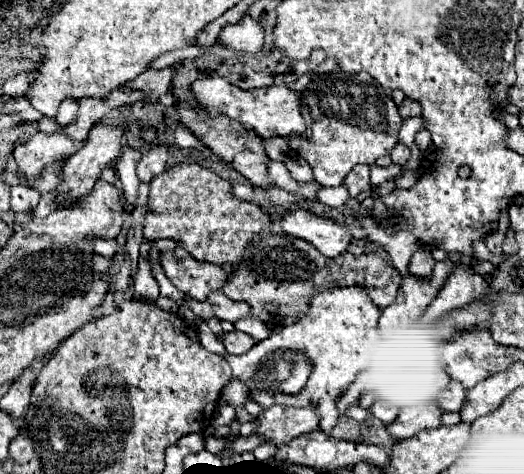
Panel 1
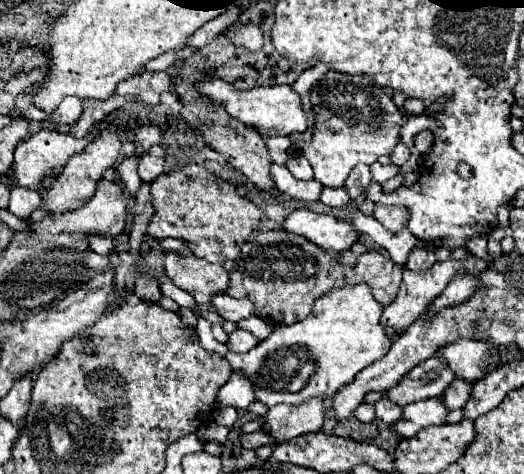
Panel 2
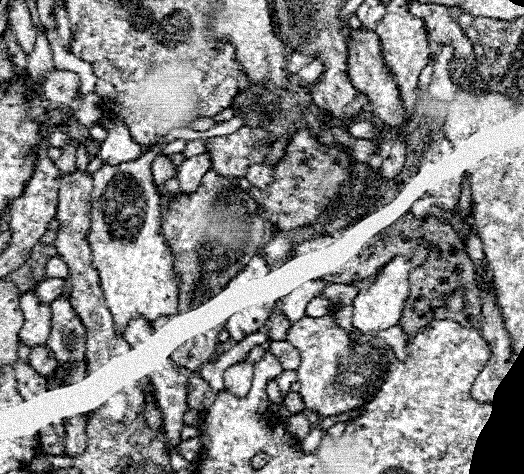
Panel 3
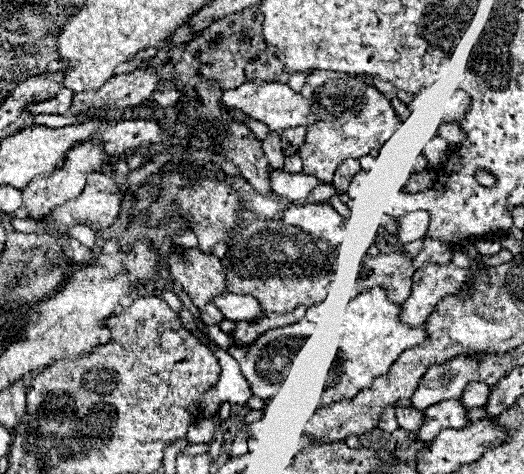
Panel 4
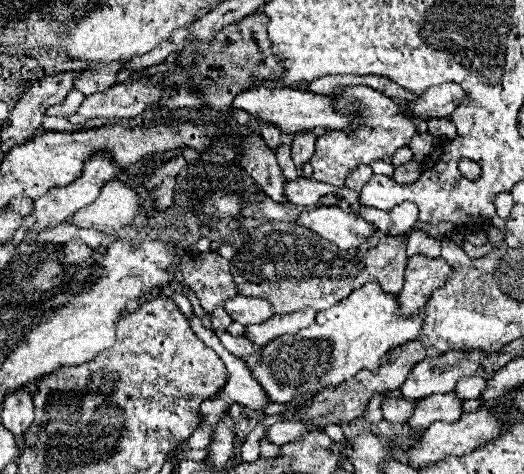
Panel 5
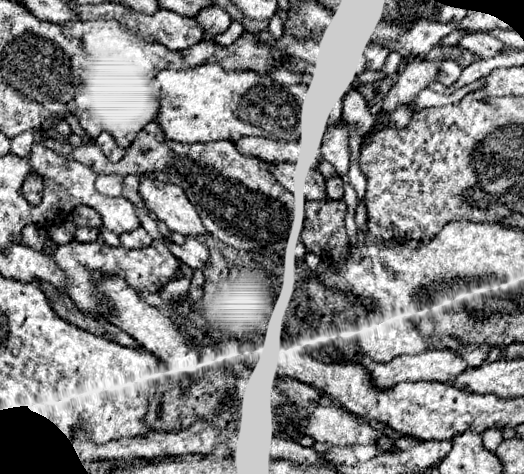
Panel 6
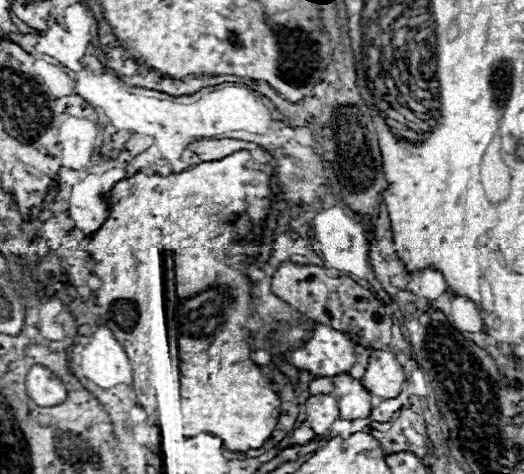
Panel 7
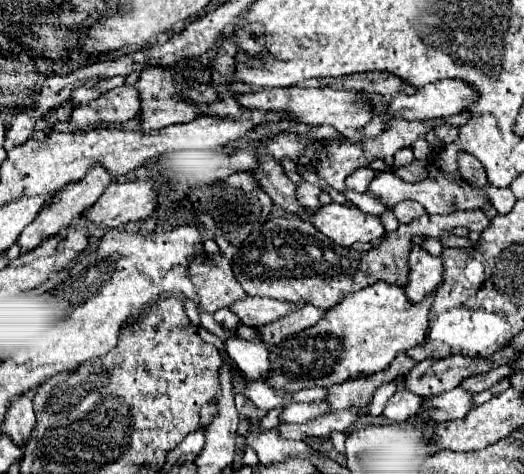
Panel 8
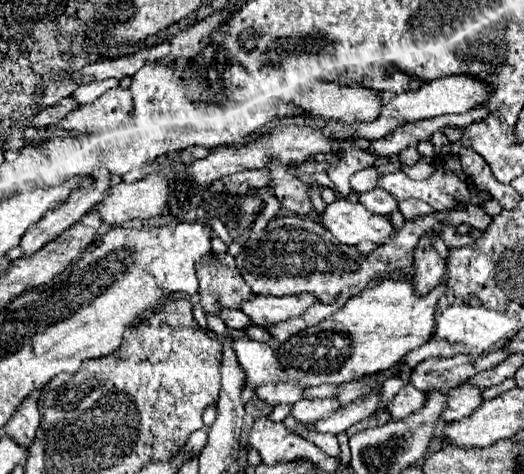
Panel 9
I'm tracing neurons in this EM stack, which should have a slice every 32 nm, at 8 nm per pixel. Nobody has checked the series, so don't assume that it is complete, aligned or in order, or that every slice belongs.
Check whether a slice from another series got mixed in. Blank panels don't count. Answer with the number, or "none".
7

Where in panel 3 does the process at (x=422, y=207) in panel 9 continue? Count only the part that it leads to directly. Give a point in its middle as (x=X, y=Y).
(x=237, y=380)

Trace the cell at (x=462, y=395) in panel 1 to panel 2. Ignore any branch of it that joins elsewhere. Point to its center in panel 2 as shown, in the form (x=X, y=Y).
(x=459, y=392)

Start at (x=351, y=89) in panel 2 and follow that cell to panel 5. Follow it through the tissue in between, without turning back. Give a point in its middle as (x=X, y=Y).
(x=384, y=129)

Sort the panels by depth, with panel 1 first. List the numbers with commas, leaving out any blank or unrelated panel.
1, 2, 3, 4, 5, 6, 8, 9

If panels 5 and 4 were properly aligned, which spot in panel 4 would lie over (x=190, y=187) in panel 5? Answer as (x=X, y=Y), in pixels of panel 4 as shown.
(x=178, y=181)

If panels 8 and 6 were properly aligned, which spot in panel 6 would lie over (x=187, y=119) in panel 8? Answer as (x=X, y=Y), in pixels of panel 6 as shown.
(x=282, y=377)

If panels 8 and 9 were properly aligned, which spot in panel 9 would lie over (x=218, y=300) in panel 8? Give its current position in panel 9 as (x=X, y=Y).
(x=222, y=299)

